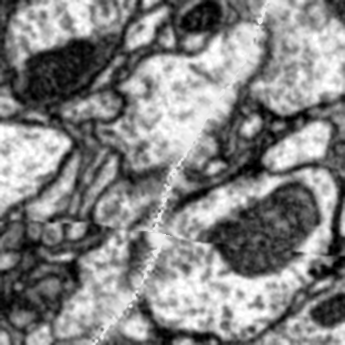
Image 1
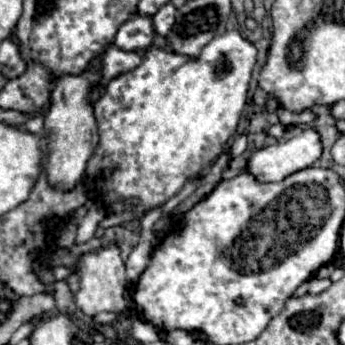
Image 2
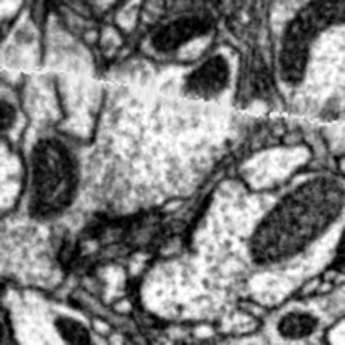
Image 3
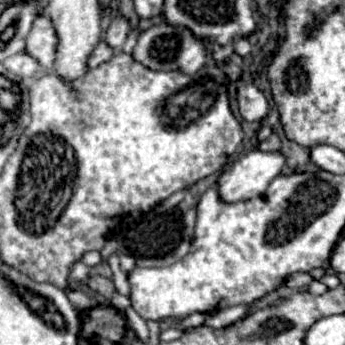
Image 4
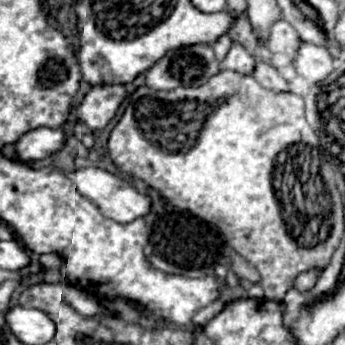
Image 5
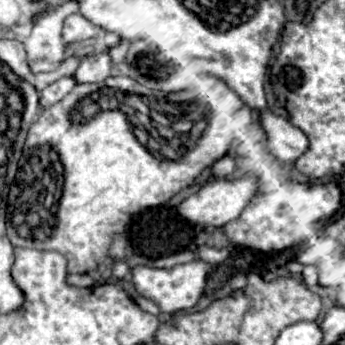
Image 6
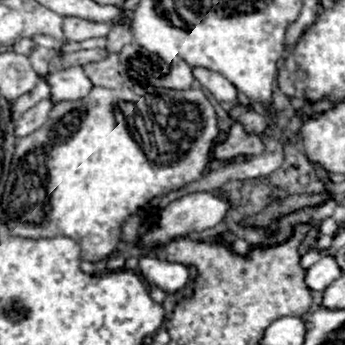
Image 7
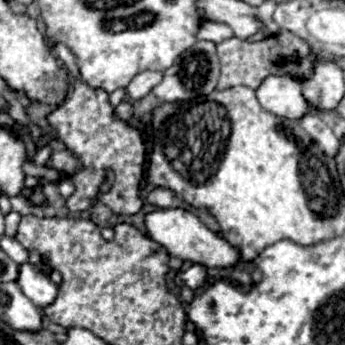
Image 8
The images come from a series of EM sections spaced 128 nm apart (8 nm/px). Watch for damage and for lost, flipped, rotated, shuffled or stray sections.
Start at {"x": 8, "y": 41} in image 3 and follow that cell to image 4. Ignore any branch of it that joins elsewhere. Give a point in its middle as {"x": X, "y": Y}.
{"x": 42, "y": 41}

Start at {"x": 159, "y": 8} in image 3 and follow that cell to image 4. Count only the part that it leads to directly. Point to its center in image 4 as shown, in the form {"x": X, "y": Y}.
{"x": 148, "y": 2}

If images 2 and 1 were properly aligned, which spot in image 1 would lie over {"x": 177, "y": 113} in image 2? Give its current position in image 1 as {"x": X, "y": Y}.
{"x": 168, "y": 118}

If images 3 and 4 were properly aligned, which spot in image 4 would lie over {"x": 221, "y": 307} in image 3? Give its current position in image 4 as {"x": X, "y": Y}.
{"x": 215, "y": 306}

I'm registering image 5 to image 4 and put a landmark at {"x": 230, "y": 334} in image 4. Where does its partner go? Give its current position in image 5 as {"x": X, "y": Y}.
{"x": 113, "y": 342}

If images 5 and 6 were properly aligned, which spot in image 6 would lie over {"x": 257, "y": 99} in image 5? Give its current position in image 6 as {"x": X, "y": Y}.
{"x": 88, "y": 94}

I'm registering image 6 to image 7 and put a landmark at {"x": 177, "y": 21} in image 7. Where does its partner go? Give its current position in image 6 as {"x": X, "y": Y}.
{"x": 179, "y": 12}

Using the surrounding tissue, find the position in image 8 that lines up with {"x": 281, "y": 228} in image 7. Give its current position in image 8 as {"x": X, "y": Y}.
{"x": 67, "y": 234}

